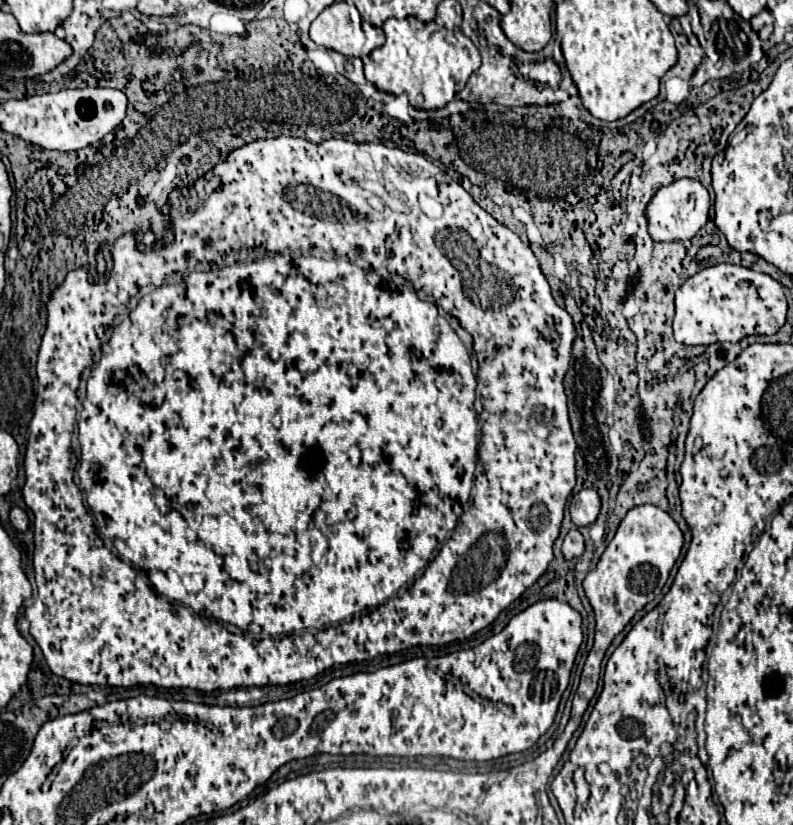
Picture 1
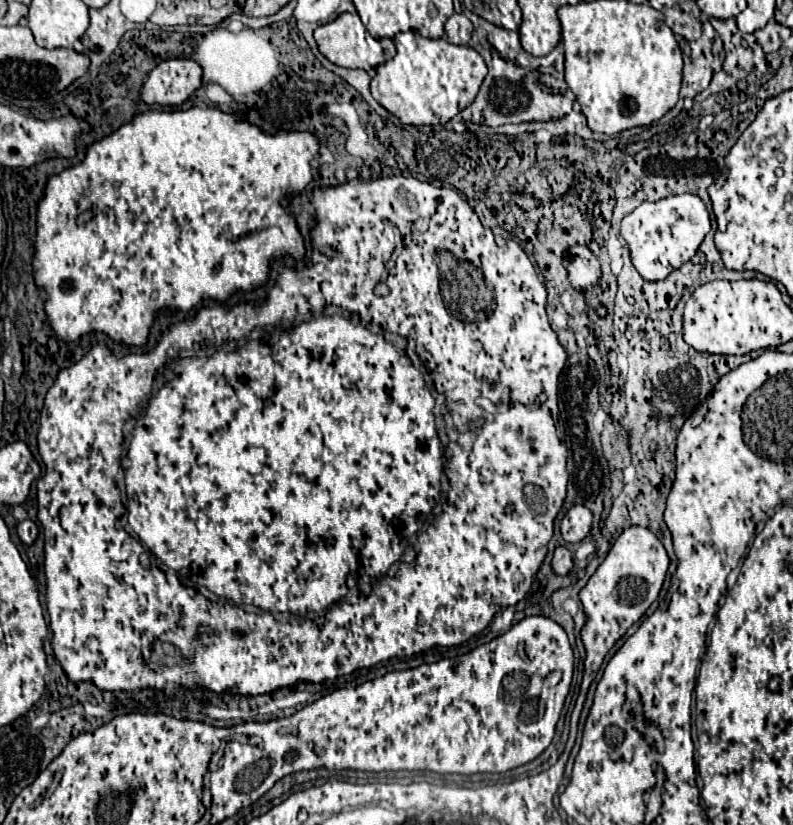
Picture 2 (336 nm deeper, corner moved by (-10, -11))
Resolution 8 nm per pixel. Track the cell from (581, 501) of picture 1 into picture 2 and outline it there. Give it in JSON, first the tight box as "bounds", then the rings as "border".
{"bounds":[561,506,593,542],"border":[[[573,506],[561,522],[561,536],[567,542],[581,542],[591,532],[591,520],[593,514],[589,508]]]}

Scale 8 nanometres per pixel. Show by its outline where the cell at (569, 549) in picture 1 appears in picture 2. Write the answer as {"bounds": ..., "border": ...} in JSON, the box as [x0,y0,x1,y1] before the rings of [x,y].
{"bounds":[553,546,573,574],"border":[[[559,546],[553,556],[553,570],[557,574],[569,574],[571,568],[573,568],[573,554],[567,548]]]}

